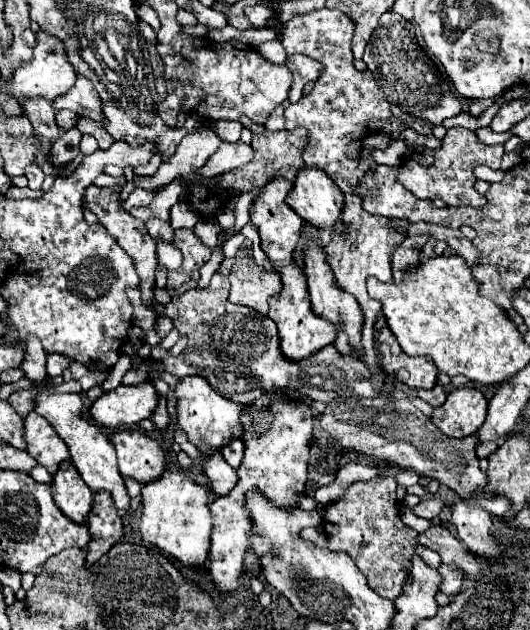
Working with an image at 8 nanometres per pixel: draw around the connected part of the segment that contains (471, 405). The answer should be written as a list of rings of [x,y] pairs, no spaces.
[[[474,387],[454,389],[448,399],[440,407],[440,415],[436,415],[436,427],[448,437],[468,437],[482,427],[486,419],[488,401]]]

